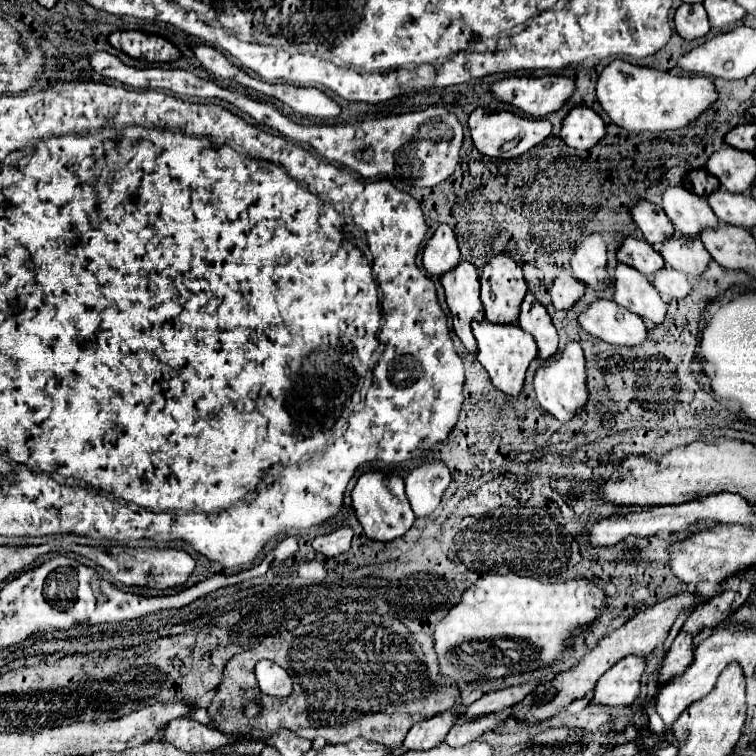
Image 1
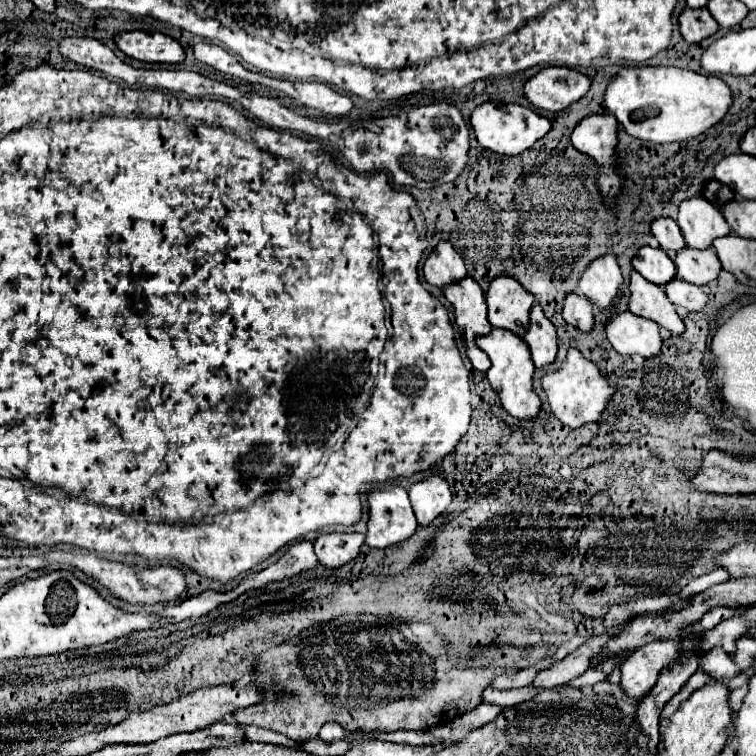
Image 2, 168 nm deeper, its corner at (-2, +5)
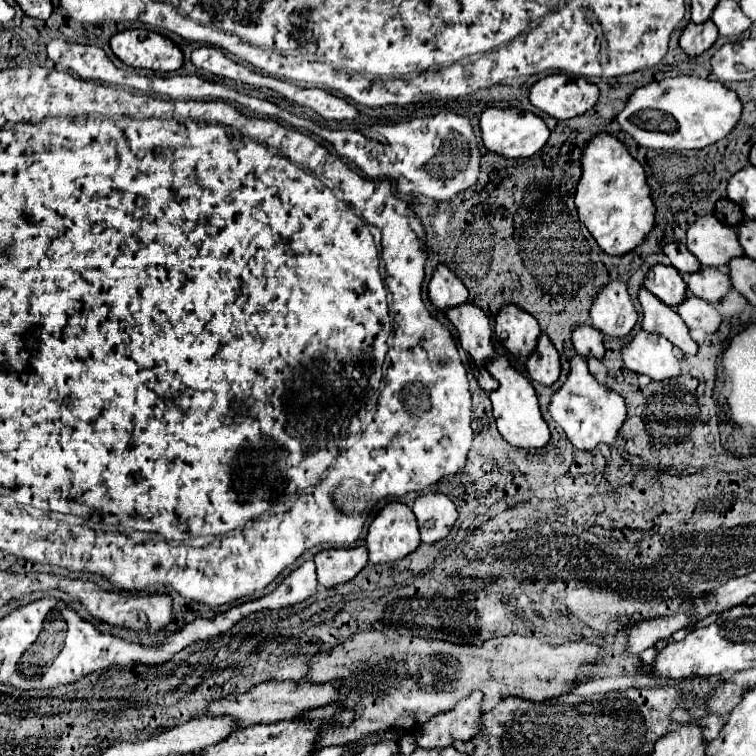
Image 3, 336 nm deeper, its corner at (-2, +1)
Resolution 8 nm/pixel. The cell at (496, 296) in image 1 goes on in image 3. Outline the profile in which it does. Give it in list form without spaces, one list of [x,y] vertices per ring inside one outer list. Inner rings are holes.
[[[515,305],[499,309],[495,317],[495,337],[513,355],[531,355],[537,345],[539,333],[541,329],[535,317]]]

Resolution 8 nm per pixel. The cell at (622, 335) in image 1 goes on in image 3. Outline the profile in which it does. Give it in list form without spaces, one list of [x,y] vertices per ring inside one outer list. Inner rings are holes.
[[[639,331],[621,349],[627,369],[649,375],[655,381],[673,379],[681,373],[679,359],[673,355],[673,345],[657,333]]]

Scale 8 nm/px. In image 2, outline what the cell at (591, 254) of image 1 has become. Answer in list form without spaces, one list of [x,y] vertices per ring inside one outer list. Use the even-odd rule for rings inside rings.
[[[615,257],[593,261],[579,281],[581,293],[599,309],[613,309],[615,297],[623,293],[623,275]]]

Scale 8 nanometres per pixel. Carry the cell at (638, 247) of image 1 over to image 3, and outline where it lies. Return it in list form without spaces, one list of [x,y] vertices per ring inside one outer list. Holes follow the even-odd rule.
[[[653,265],[645,277],[645,287],[667,305],[679,305],[687,297],[687,285],[673,265]]]

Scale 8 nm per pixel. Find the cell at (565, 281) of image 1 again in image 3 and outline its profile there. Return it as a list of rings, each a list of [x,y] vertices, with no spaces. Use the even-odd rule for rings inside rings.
[[[583,323],[583,325],[577,325],[573,329],[573,345],[575,345],[575,351],[581,355],[581,357],[597,357],[601,359],[605,355],[605,347],[603,347],[603,335],[591,325],[591,323]]]

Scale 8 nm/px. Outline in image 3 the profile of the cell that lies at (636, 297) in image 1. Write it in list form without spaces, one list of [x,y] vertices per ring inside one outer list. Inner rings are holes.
[[[643,287],[639,289],[637,299],[643,309],[643,329],[645,331],[667,337],[675,347],[679,347],[687,355],[697,353],[699,345],[689,337],[689,329],[687,325],[683,325],[683,319],[679,317],[675,309],[655,301],[655,297],[651,297],[651,293],[647,293],[647,289]]]

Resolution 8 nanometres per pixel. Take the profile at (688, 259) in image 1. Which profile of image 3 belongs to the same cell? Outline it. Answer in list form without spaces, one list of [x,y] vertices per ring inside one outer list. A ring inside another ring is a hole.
[[[701,267],[699,273],[689,273],[685,275],[687,287],[695,297],[701,297],[709,303],[721,301],[727,291],[731,289],[731,281],[727,271],[723,269],[705,269]]]

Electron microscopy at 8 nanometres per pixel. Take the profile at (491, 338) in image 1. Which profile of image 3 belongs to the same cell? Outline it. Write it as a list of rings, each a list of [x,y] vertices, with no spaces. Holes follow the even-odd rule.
[[[497,355],[487,361],[487,371],[499,381],[499,389],[491,391],[493,415],[499,433],[515,447],[543,447],[549,441],[549,427],[541,417],[533,385],[509,363],[505,355]]]

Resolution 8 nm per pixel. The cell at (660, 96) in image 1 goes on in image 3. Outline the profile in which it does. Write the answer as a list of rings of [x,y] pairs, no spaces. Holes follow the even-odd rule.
[[[681,75],[663,81],[651,81],[631,93],[617,121],[639,145],[649,149],[703,149],[723,139],[739,121],[741,101],[719,81]]]

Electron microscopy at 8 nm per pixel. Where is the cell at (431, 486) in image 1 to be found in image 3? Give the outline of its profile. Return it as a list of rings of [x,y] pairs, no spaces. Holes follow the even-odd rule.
[[[427,493],[417,497],[413,503],[413,513],[417,517],[423,543],[435,543],[447,537],[457,519],[453,501],[443,493]]]

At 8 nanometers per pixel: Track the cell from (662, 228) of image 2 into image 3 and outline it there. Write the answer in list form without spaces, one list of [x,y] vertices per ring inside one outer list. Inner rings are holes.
[[[671,241],[663,247],[663,253],[669,257],[671,265],[679,271],[679,273],[693,273],[697,271],[701,265],[699,261],[691,255],[691,251],[681,243],[681,241]]]

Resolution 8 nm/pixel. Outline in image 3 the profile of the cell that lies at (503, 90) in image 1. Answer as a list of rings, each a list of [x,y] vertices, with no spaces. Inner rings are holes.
[[[555,73],[539,79],[531,87],[529,101],[555,119],[571,119],[583,115],[599,99],[597,85],[583,77]]]

